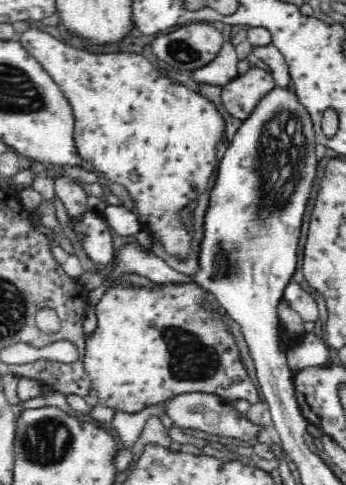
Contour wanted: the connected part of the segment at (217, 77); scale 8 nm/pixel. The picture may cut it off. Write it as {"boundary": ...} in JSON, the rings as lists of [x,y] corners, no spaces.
{"boundary":[[[226,42],[218,56],[206,66],[193,70],[192,78],[197,84],[210,84],[210,86],[226,86],[237,77],[238,54],[236,48]]]}

